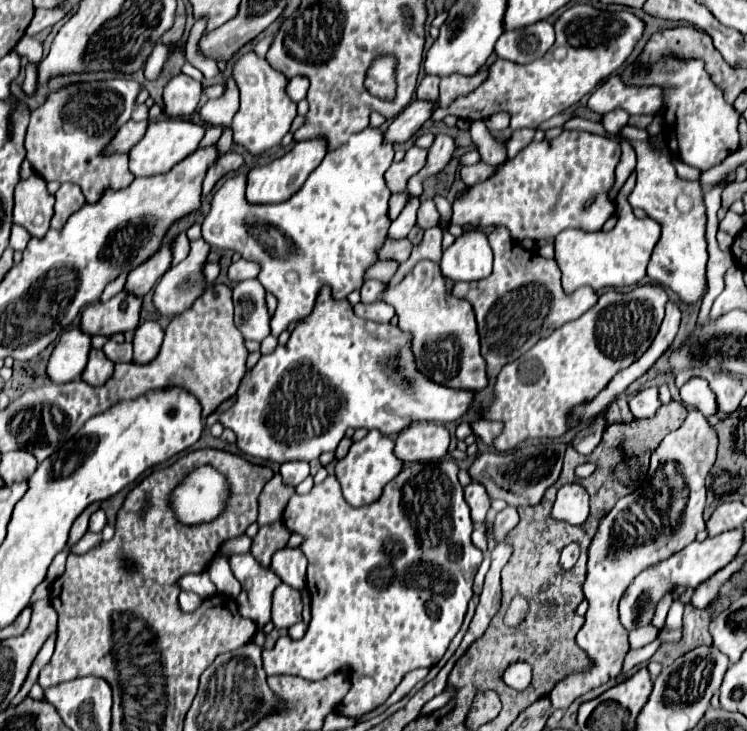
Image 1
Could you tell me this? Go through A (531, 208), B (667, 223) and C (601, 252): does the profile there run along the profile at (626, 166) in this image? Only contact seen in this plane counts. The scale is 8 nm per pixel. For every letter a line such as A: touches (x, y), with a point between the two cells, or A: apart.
A: touches (614, 173)
B: touches (633, 151)
C: touches (622, 186)

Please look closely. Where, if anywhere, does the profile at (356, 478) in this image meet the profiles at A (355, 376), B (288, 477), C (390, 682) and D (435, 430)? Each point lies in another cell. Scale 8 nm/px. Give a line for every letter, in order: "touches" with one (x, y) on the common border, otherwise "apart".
A: touches (381, 433)
B: apart
C: touches (364, 504)
D: touches (395, 455)

